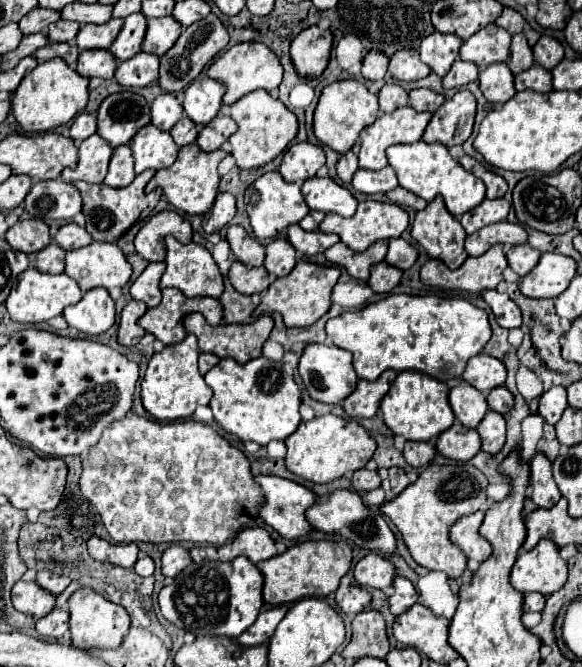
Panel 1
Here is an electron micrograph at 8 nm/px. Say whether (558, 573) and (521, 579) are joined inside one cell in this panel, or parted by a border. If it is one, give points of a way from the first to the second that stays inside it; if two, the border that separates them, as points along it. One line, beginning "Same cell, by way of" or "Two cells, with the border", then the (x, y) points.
Same cell, by way of (560, 576)

